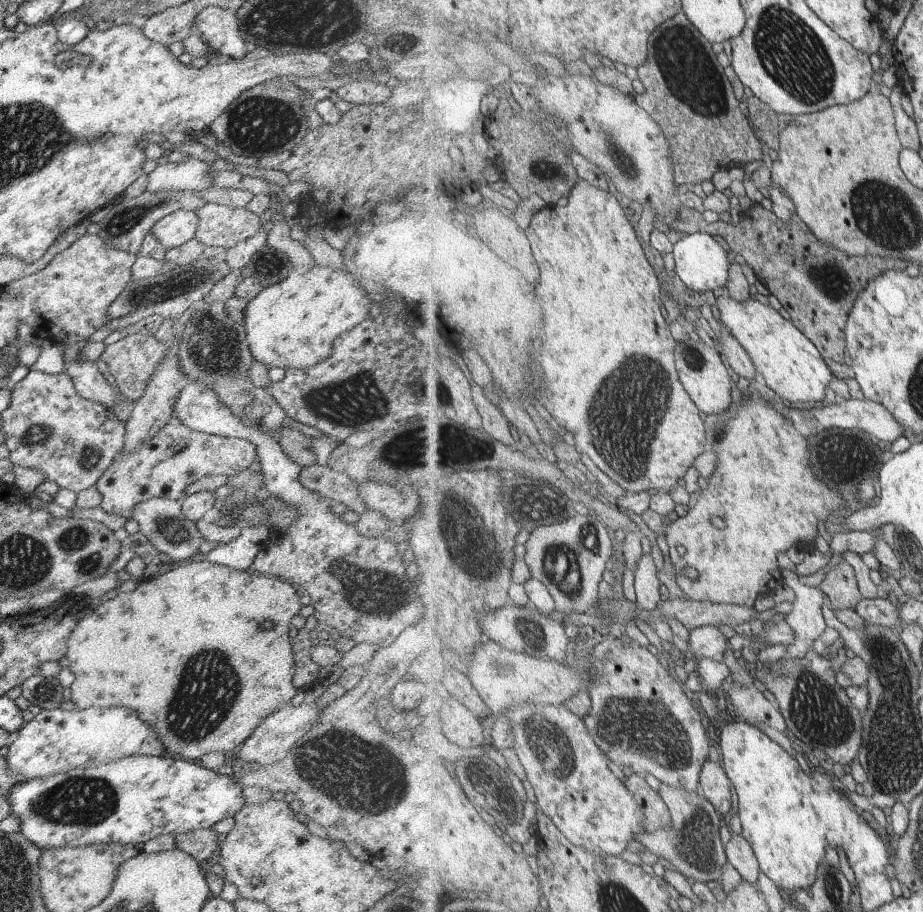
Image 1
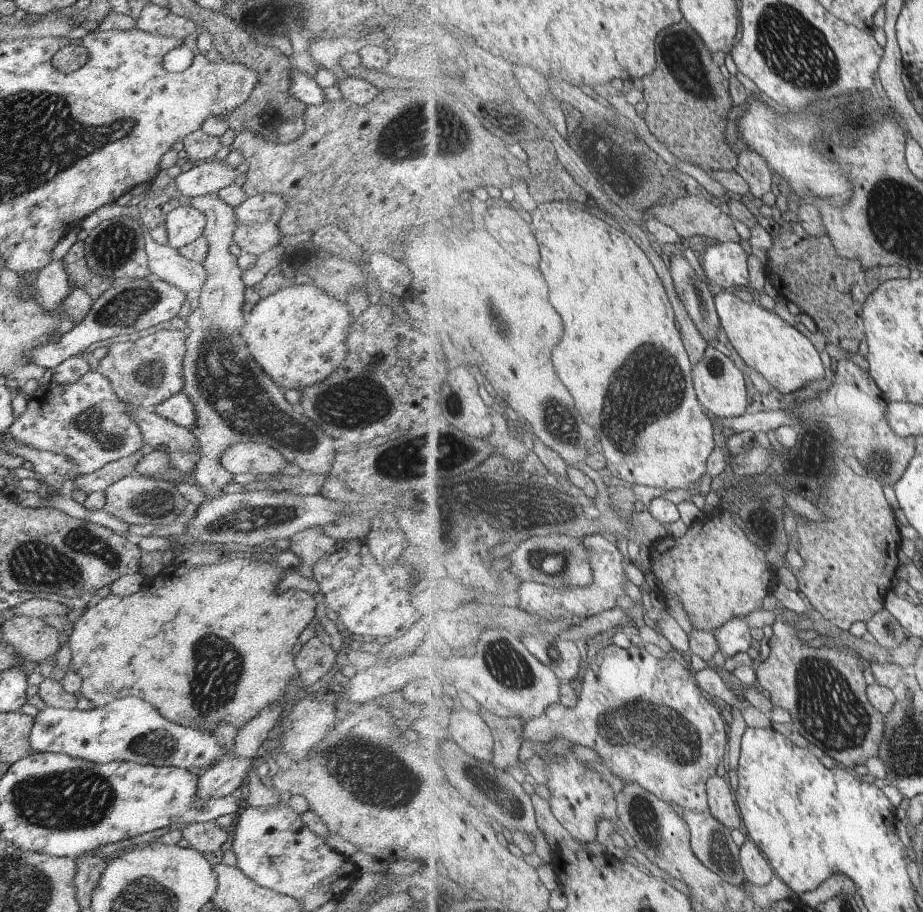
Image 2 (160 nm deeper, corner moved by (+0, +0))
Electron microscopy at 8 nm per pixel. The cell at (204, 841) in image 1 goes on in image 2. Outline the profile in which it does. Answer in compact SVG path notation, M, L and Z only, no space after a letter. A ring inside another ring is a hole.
M214 820L193 823L182 830L182 843L203 852L215 852L228 839L227 830L219 827Z

